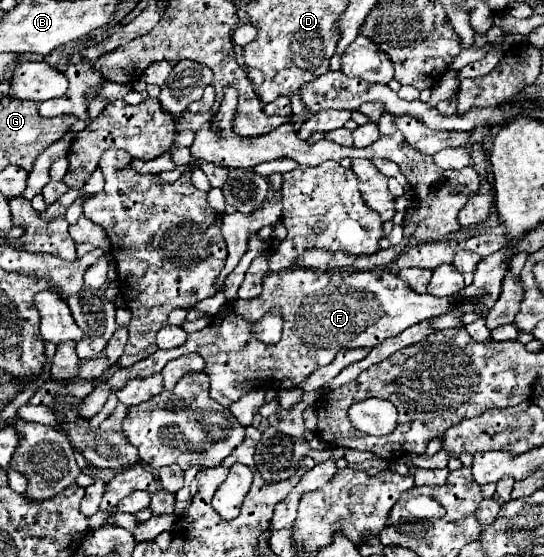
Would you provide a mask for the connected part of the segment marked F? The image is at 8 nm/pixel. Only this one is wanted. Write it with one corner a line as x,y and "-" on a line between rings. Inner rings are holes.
290,270
274,272
264,276
262,294
246,302
226,302
216,320
200,332
188,334
184,346
176,350
156,350
152,356
128,366
116,368
116,372
106,380
106,384
94,388
90,396
84,398
80,414
92,418
108,400
108,396
124,382
132,378
152,376
162,372
162,368
184,354
196,352
206,360
206,372
210,376
210,396
228,408
244,396
244,384
254,382
254,386
268,390
296,388
302,384
316,368
330,364
338,350
342,348
374,348
382,340
404,332
406,328
436,318
448,312
456,312
464,296
452,294
438,298
432,294
416,294
406,280
390,270
368,270
368,272
322,272
322,270
-
274,306
282,308
284,332
282,340
274,346
262,346
250,328

